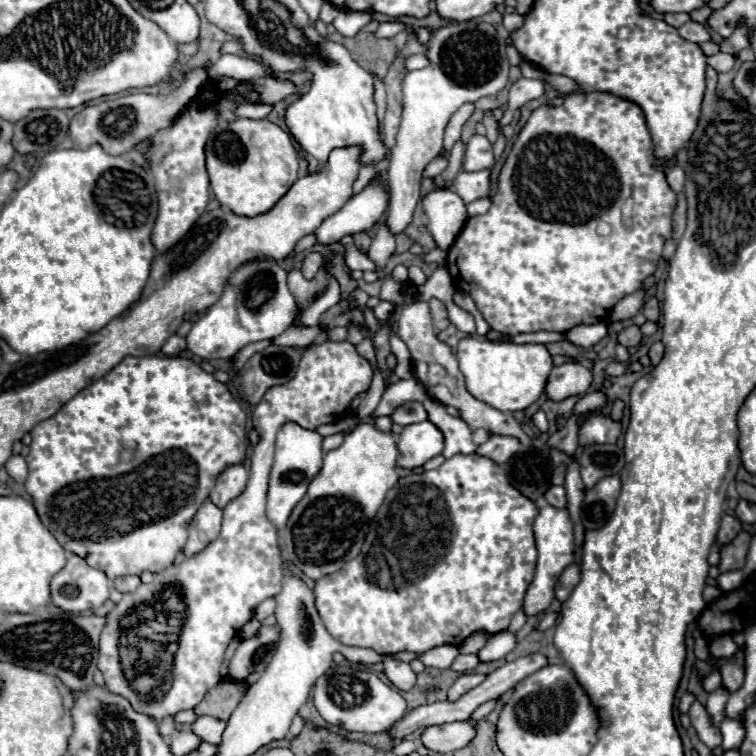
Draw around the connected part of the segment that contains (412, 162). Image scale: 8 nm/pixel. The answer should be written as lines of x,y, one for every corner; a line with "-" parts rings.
470,20
442,26
434,32
428,44
426,56
430,58
430,66
406,74
402,124
388,168
390,208
386,214
386,226
392,234
404,232
412,222
414,208
420,202
422,170
442,150
442,134
450,116
464,102
476,102
482,96
496,94
508,84
510,64
504,46
506,44
496,34
494,26
486,22

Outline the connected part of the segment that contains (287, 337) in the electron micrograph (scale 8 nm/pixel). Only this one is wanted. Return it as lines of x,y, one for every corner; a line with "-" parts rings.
290,326
286,332
282,332
280,336
272,338
272,344
276,346
294,346
294,348
306,348
312,342
316,342
316,338
320,336
320,328
300,328
300,326

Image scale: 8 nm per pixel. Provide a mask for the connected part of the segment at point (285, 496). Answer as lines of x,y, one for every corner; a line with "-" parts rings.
284,424
276,438
276,456
270,472
270,488
268,488
268,504
266,514
276,528
284,528
292,508
302,500
308,490
310,480
316,476
322,466
322,436
314,430
300,428
298,424

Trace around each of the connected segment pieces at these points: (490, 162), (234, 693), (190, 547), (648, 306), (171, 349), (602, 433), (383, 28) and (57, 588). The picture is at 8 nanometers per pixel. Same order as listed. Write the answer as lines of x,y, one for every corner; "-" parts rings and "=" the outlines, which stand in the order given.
474,134
470,142
466,144
466,154
464,154
464,172
478,172
484,168
494,166
494,156
492,156
492,144
486,140
486,136
=
220,682
204,696
204,700
194,708
194,712
196,716
208,714
218,720
228,720
236,706
238,706
238,684
224,686
224,682
=
210,500
202,504
202,508
196,512
194,520
190,522
190,536
184,546
184,556
194,556
202,552
208,544
212,544
218,538
222,524
222,510
216,508
=
654,296
648,298
648,300
644,302
642,312
644,312
644,316
646,316
648,320
658,322
658,318
660,318
660,302
658,302
658,298
654,298
=
178,334
170,336
170,338
166,340
166,344
162,346
162,352
164,352
166,356
178,356
178,354
184,352
184,350
186,350
186,338
182,338
182,336
178,336
=
592,414
578,430
578,440
582,446
588,444
614,444
620,436
620,422
606,418
604,414
=
382,22
382,24
378,26
378,30
376,30
376,36
380,36
380,38
390,38
390,36
402,32
402,30
406,30
406,24
404,24
404,22
=
70,554
66,566
50,580
50,600
64,612
80,614
100,608
108,600
110,580
104,572
90,568
80,556

